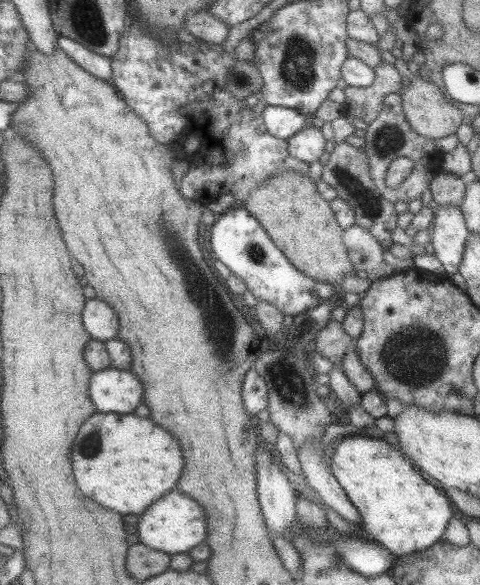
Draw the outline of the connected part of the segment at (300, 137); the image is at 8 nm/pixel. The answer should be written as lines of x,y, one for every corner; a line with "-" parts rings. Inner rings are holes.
308,125
287,139
288,153
303,162
318,161
324,155
326,142
320,128

